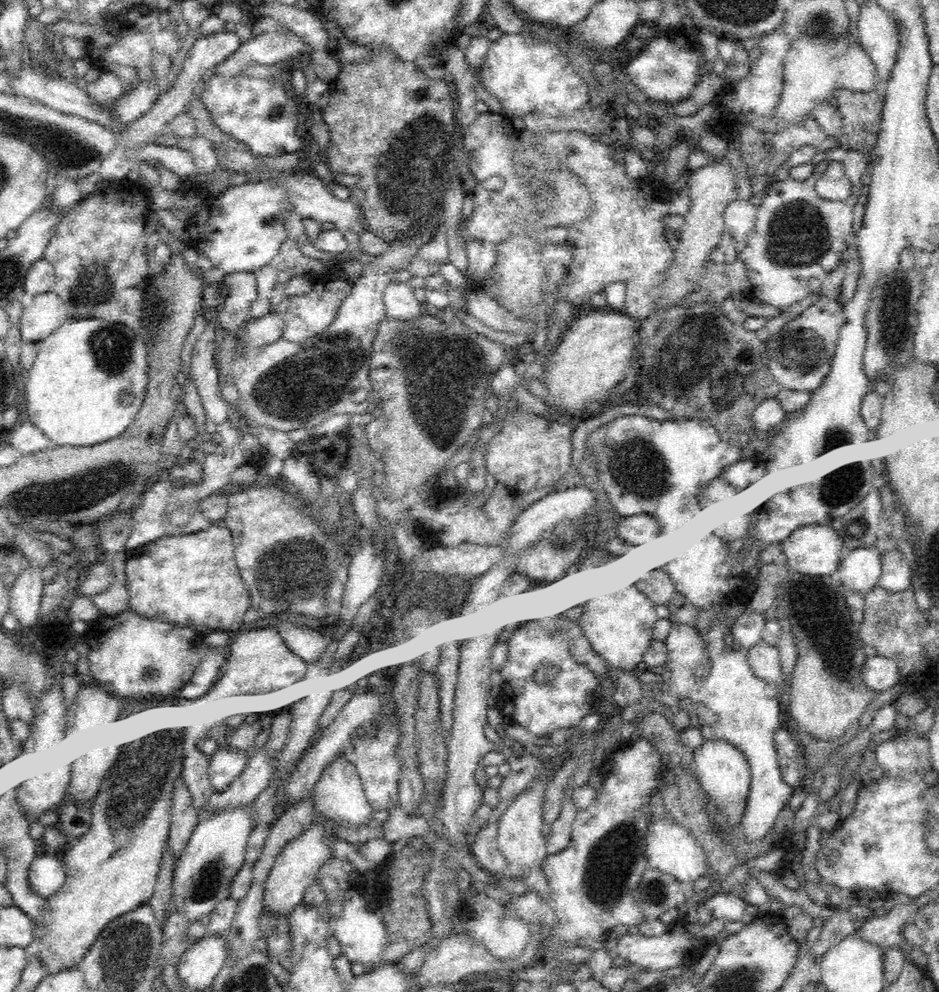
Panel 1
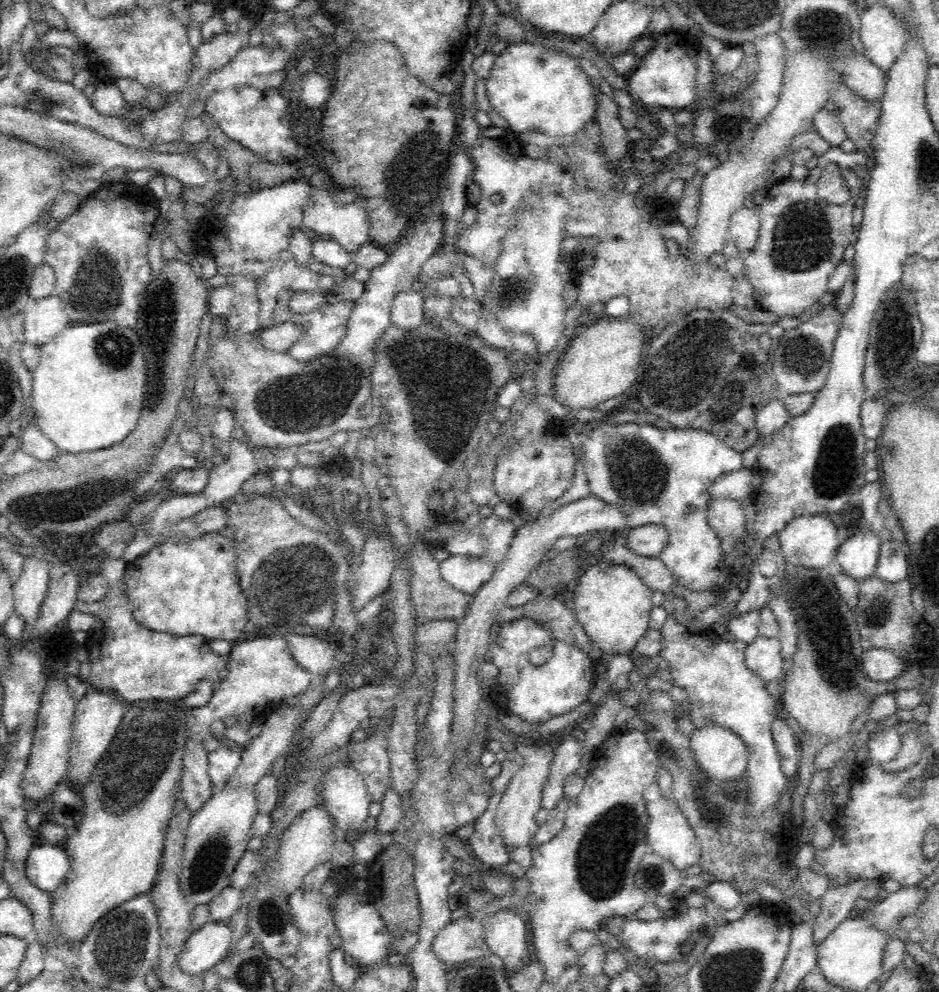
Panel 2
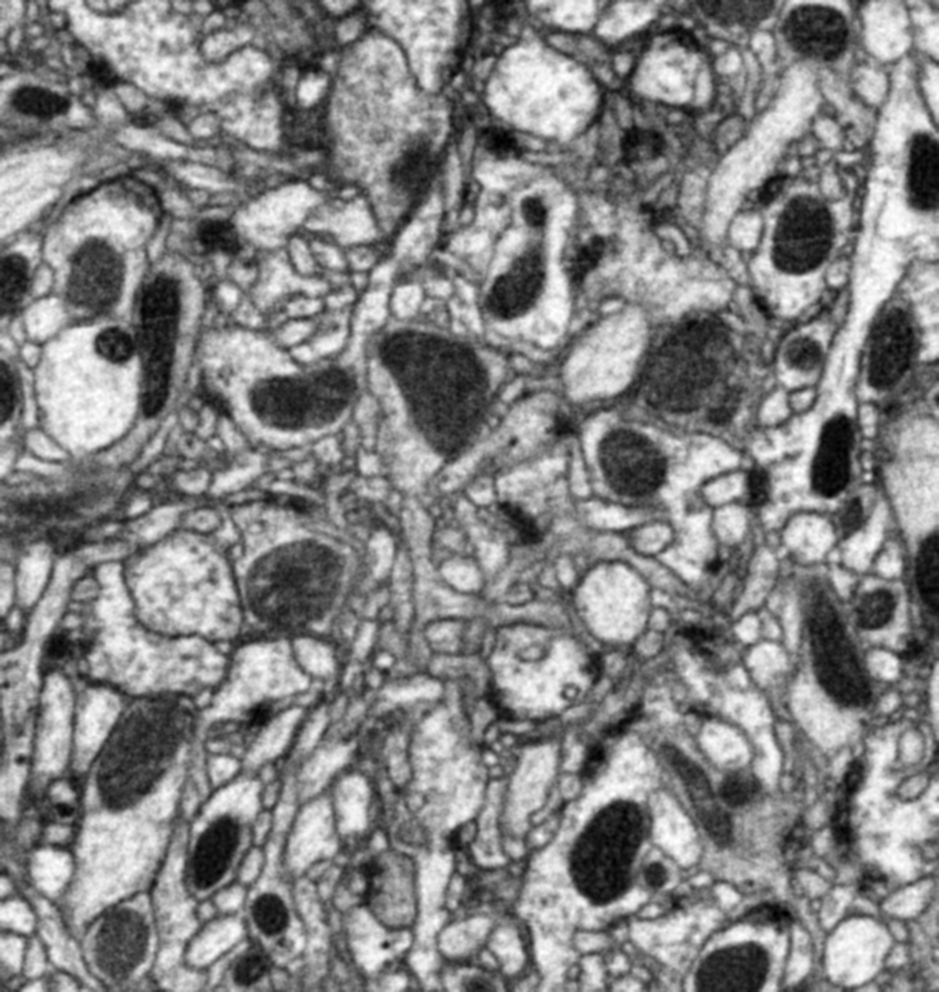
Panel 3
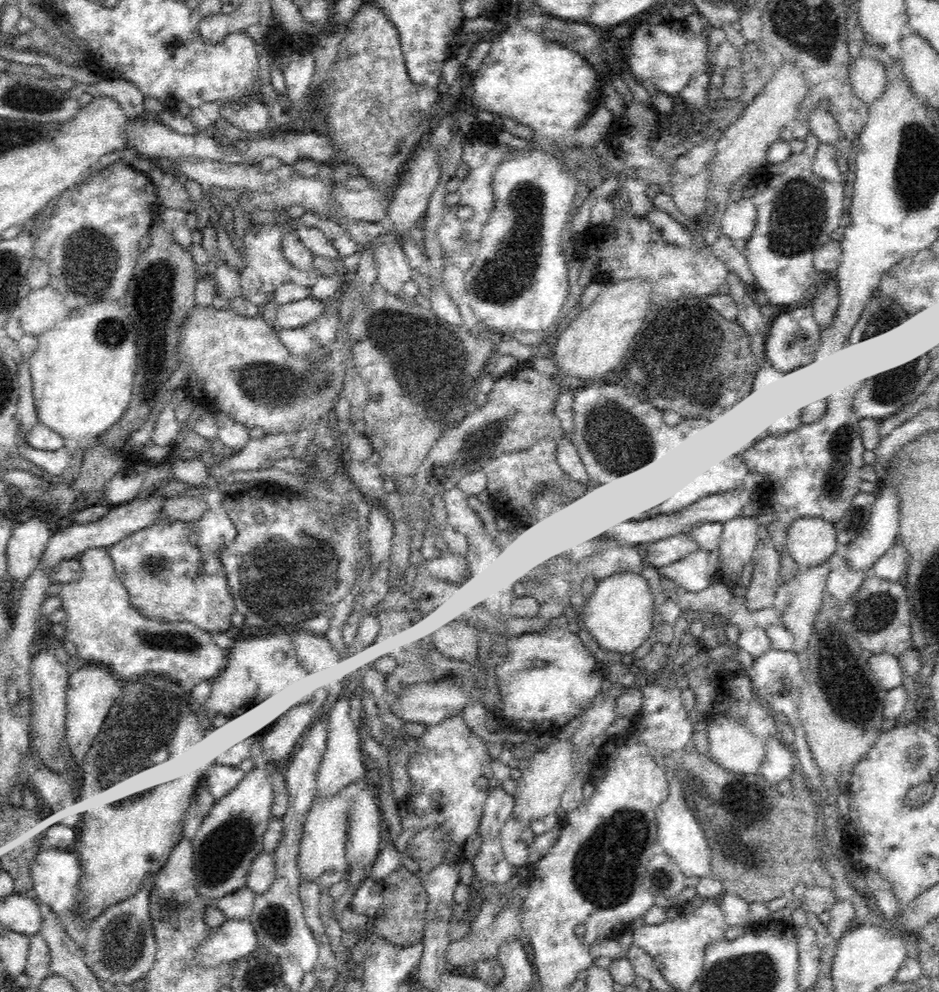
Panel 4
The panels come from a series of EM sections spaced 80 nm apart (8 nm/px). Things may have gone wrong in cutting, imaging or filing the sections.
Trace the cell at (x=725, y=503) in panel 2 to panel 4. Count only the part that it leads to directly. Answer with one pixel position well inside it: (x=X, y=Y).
(x=739, y=539)

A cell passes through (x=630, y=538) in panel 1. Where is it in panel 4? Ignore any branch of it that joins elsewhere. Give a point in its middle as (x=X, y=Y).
(x=666, y=554)

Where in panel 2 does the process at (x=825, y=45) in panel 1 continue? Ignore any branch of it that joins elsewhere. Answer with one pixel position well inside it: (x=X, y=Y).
(x=808, y=75)

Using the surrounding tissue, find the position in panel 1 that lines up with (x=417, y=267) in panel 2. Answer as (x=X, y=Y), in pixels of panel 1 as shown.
(x=412, y=254)

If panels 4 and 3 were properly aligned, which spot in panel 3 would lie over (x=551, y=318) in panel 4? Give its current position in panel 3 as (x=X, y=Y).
(x=561, y=336)

